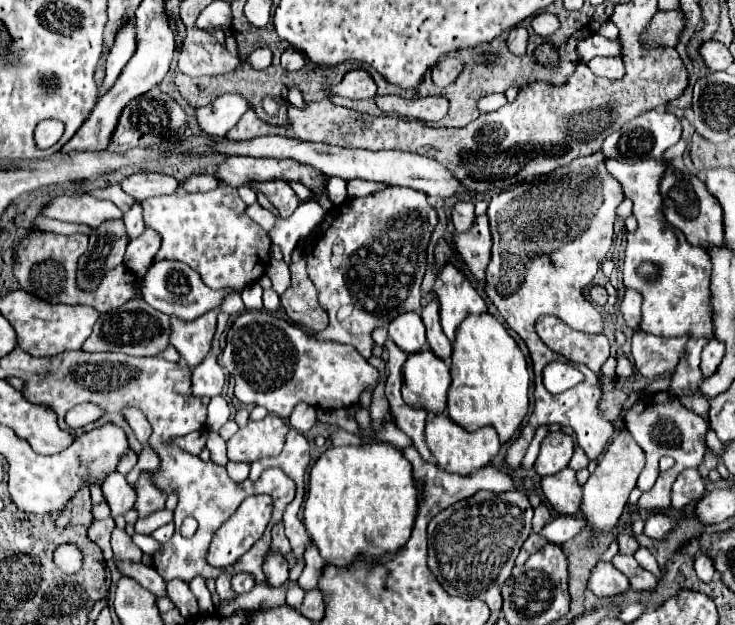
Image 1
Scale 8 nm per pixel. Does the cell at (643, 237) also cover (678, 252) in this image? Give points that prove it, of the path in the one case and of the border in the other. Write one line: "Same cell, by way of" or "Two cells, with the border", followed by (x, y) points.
Same cell, by way of (669, 251)

